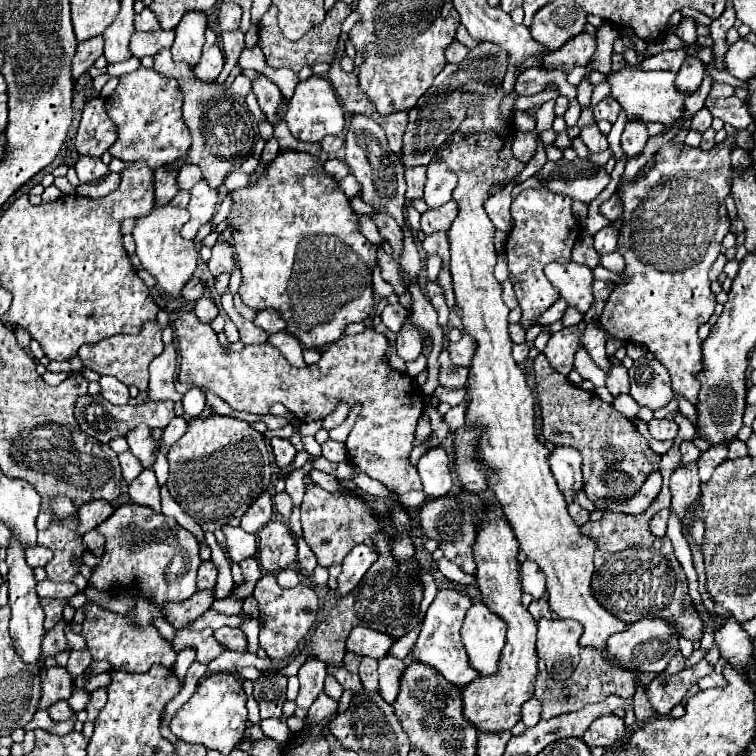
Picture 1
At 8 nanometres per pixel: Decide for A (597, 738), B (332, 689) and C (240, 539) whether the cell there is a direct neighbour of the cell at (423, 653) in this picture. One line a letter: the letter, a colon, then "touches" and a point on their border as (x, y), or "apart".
A: apart
B: apart
C: apart

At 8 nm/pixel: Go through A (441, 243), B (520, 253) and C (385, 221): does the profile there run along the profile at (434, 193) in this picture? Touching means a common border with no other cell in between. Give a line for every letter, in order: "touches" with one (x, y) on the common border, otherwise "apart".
A: apart
B: apart
C: apart

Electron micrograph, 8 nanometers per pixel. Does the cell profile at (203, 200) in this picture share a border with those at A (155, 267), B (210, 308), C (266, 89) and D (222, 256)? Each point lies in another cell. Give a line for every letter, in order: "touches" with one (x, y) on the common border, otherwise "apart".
A: touches (183, 224)
B: apart
C: apart
D: apart

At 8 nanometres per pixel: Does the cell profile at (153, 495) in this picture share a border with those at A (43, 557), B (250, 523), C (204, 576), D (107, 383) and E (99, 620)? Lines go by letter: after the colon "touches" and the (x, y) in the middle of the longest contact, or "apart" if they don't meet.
A: apart
B: apart
C: apart
D: apart
E: touches (141, 504)

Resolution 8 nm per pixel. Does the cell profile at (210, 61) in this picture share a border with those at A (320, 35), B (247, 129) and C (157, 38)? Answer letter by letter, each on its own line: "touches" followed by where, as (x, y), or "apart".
A: apart
B: touches (200, 79)
C: apart

